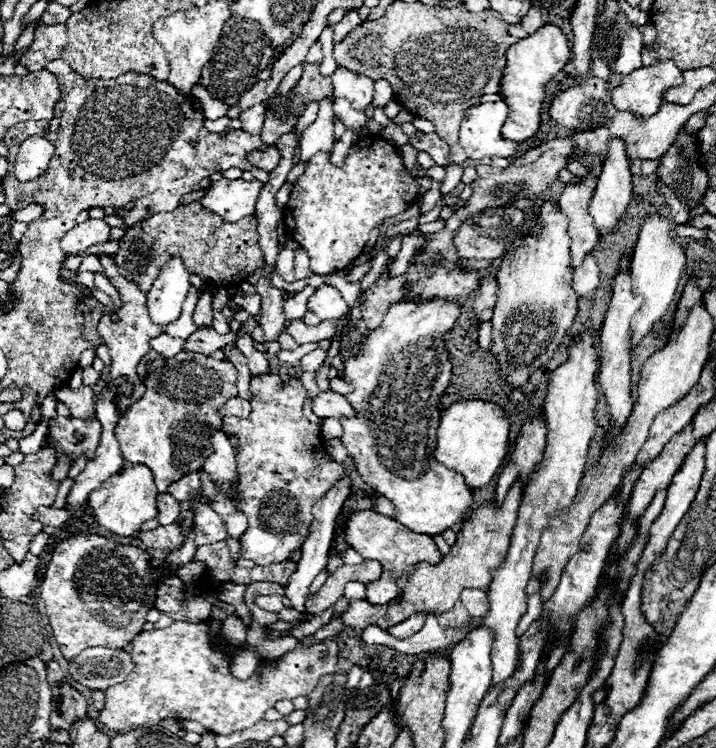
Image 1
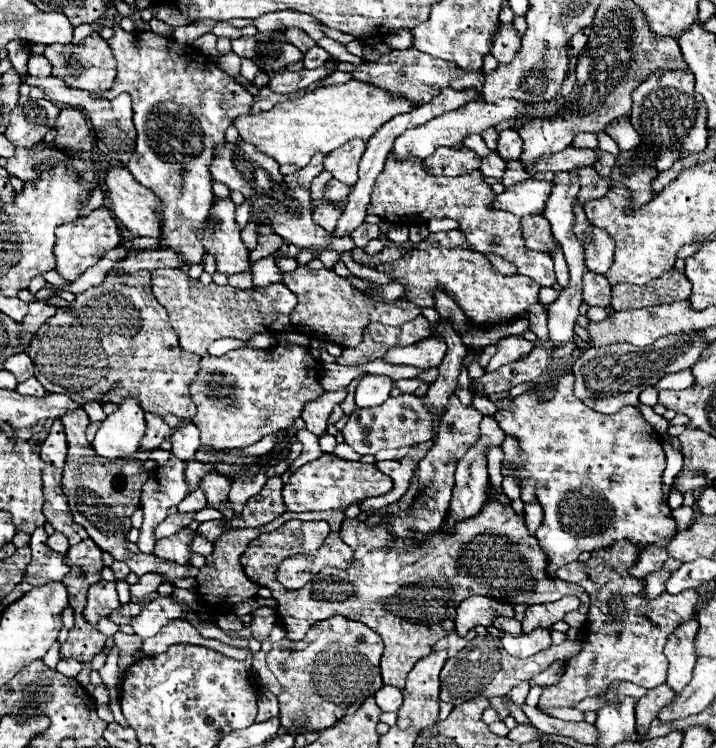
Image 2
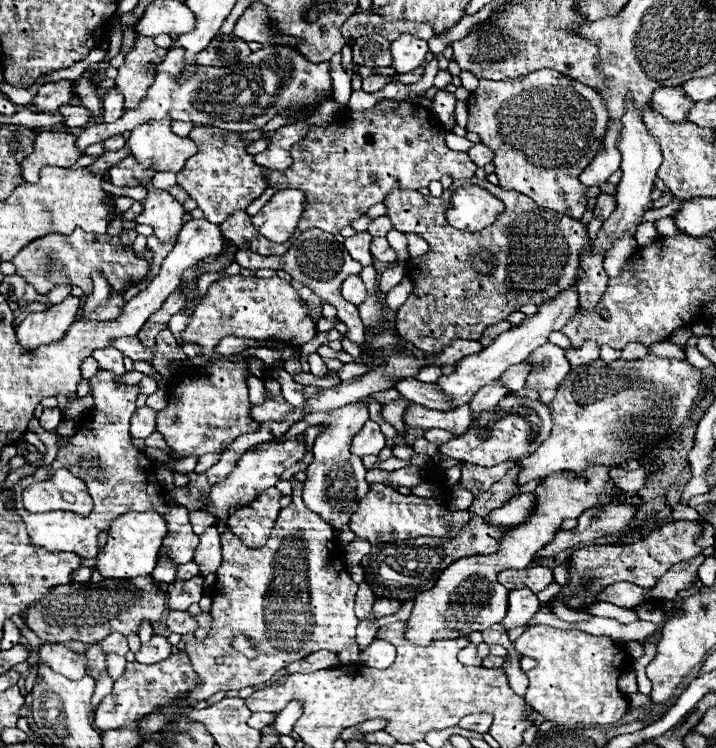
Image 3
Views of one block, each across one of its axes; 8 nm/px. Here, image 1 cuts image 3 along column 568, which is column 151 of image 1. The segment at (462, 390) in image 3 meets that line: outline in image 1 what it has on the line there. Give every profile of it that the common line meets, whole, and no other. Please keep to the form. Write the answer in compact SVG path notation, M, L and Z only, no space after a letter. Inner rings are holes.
M172 256L162 266L150 292L146 294L148 296L146 306L150 310L152 322L156 322L158 326L168 326L170 322L174 322L182 312L188 288L190 288L188 270L180 256Z

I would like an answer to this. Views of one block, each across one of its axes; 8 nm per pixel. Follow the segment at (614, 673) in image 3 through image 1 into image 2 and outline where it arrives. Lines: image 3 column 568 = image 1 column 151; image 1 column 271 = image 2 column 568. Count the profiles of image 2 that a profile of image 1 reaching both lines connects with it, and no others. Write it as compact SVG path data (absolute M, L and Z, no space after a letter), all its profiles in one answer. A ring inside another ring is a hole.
M628 540L614 542L608 548L598 548L592 552L592 558L586 562L570 562L568 566L562 566L556 576L564 582L580 584L588 594L590 594L590 612L586 618L584 634L582 634L582 650L578 656L566 660L564 664L564 676L560 678L558 684L548 686L542 696L540 696L540 708L572 708L584 698L594 698L608 688L610 682L616 680L628 680L644 688L654 688L666 682L666 656L662 654L662 648L668 640L668 636L680 626L680 622L692 620L698 612L700 606L700 594L694 592L684 592L684 594L660 594L658 598L650 600L644 596L644 580L630 576L630 568L638 562L638 556L642 552L644 544L634 544Z

